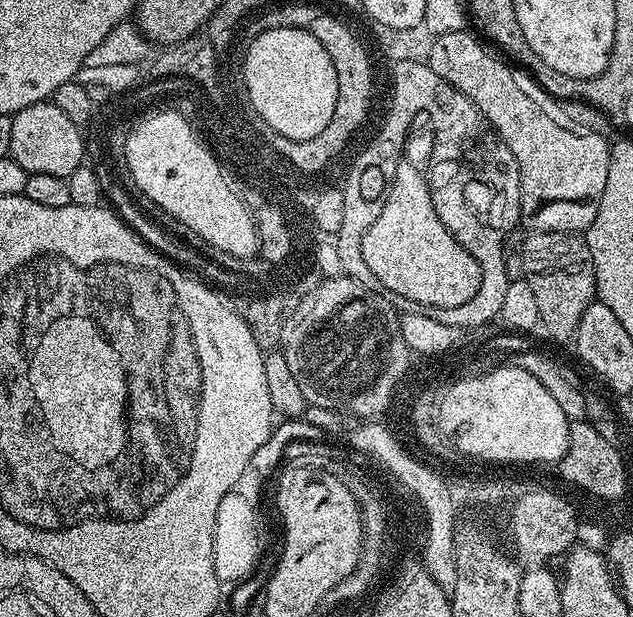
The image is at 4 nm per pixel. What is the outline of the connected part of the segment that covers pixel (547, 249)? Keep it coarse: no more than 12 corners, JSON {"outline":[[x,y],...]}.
{"outline":[[534,232],[518,248],[543,331],[576,335],[597,299],[588,241]]}

